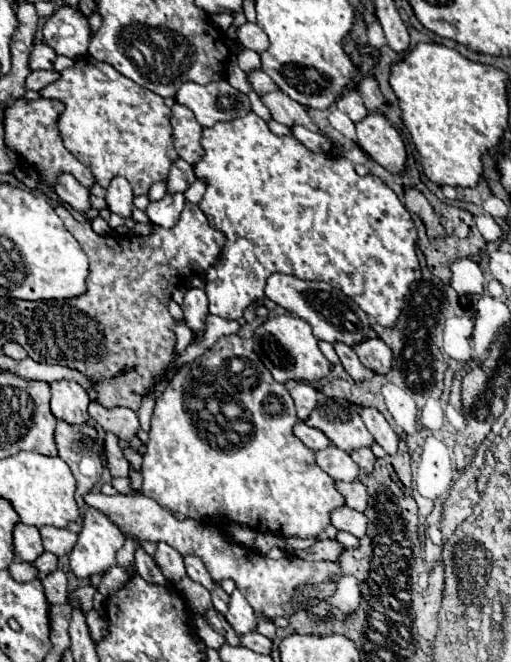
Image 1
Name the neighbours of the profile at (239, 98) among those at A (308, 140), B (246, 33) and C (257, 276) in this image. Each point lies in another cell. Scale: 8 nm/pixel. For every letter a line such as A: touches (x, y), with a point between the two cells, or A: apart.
A: apart
B: apart
C: touches (226, 120)

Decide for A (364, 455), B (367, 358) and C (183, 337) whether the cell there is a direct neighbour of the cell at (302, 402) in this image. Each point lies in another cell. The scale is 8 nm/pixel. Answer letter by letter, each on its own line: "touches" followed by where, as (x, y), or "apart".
A: apart
B: apart
C: apart

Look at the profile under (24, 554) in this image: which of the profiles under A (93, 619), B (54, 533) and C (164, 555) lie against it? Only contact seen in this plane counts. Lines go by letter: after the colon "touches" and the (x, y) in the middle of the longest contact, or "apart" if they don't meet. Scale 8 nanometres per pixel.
A: apart
B: touches (41, 539)
C: apart

